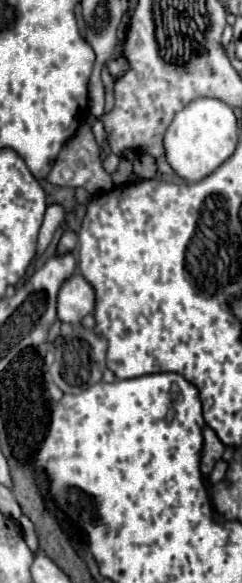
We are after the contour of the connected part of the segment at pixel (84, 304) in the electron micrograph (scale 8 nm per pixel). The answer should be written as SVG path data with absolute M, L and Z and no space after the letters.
M73 273L59 289L57 319L63 323L79 323L95 309L95 291L81 273Z

